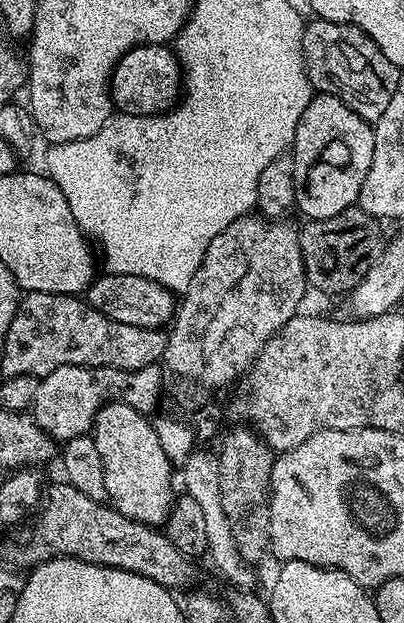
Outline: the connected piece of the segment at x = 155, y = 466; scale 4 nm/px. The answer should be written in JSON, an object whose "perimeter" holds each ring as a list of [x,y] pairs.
{"perimeter":[[[110,402],[95,414],[93,437],[97,452],[101,452],[101,464],[105,464],[107,502],[141,524],[162,527],[173,501],[173,464],[165,456],[148,415],[137,412],[137,408],[129,408],[129,404]]]}

